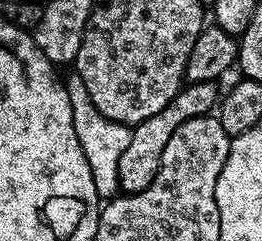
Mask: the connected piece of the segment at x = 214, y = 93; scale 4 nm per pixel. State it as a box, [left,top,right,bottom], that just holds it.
[118,81,222,195]

